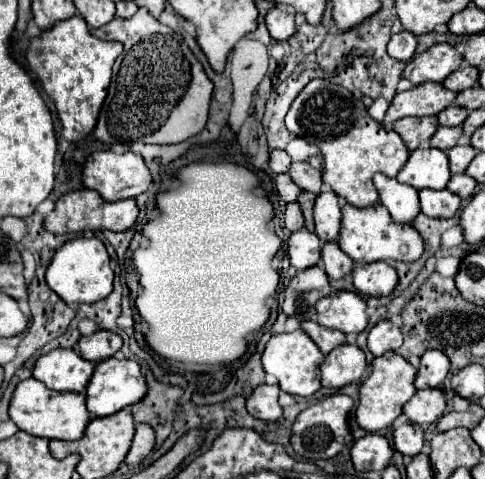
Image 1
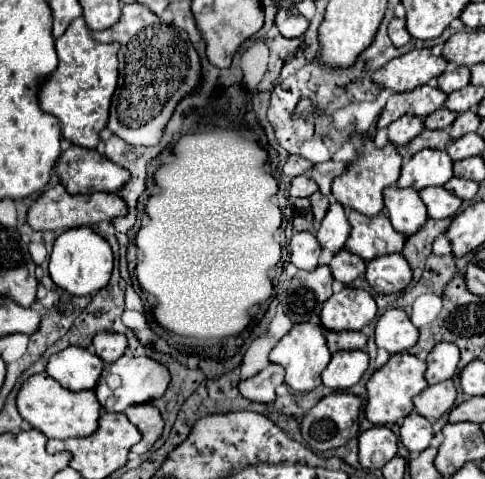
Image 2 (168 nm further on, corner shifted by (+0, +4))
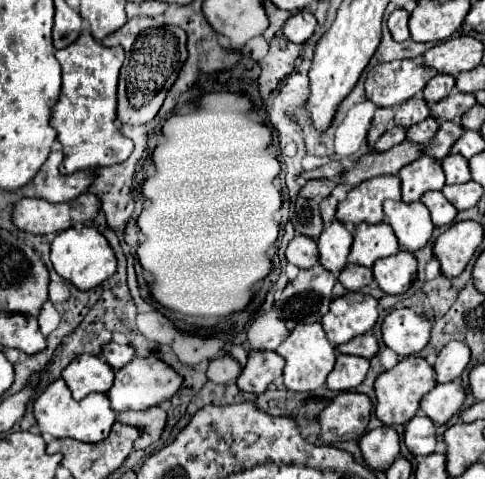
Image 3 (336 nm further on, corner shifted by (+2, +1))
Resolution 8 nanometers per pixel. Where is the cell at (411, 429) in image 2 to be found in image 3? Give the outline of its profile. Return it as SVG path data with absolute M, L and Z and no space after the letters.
M416 415L406 423L404 443L412 455L424 457L430 455L436 447L436 427L426 415Z

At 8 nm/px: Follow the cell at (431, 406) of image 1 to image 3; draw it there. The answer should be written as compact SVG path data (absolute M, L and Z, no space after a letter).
M460 379L436 385L430 393L426 393L420 401L420 411L434 421L434 425L444 425L454 413L460 411L464 403L464 389L460 385Z

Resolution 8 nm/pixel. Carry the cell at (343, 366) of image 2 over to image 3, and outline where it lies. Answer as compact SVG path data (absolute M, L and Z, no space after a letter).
M338 355L334 369L328 375L326 385L328 385L330 391L336 391L336 393L354 389L364 381L368 367L370 367L370 363L364 357Z

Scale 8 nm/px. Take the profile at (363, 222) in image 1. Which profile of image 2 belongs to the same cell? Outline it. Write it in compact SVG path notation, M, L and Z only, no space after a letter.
M354 210L348 212L348 222L352 226L352 234L346 240L348 252L368 262L372 258L402 250L406 238L402 234L396 234L384 212L380 212L378 216L364 216Z

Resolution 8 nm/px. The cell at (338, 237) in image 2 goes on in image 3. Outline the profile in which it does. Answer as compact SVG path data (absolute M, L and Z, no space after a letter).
M334 219L328 227L324 227L316 243L318 243L318 253L320 253L320 265L332 271L334 275L338 275L348 263L346 257L352 245L352 231L344 223Z

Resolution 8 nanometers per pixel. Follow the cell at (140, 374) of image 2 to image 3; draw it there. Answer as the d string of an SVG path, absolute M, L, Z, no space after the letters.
M134 357L126 367L116 371L114 385L106 395L110 399L110 407L116 413L122 413L128 409L142 411L142 409L160 405L162 401L168 401L178 391L180 385L182 385L182 377L164 361L156 357Z

